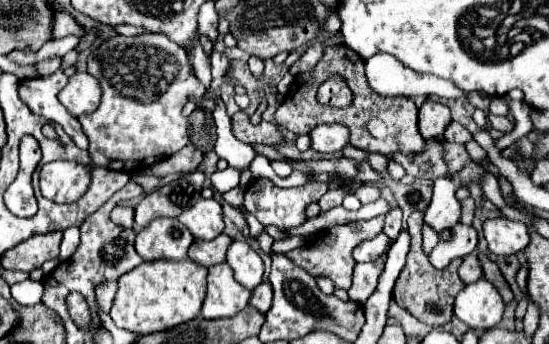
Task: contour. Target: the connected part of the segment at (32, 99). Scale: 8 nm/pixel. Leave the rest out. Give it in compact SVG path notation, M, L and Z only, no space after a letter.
M63 68L45 78L21 80L18 87L19 98L31 108L33 114L39 114L49 122L57 122L77 144L77 148L87 150L87 138L81 130L79 120L71 116L65 110L65 106L57 100L57 94L65 84L67 84L67 76L63 74Z

